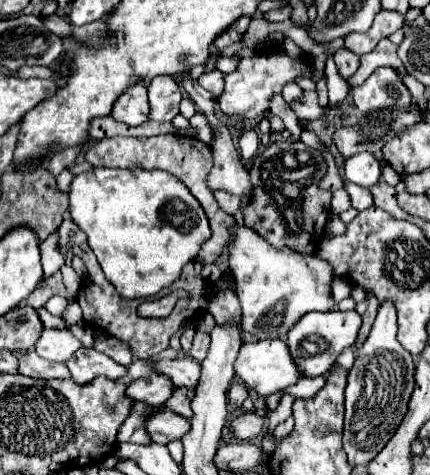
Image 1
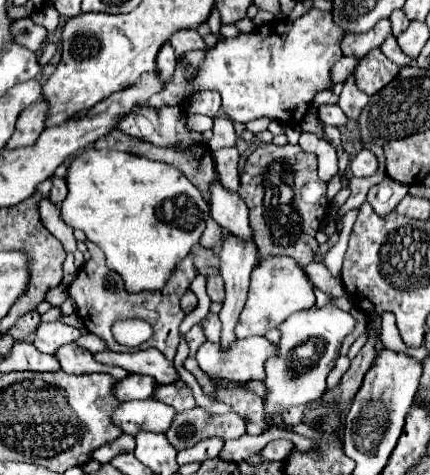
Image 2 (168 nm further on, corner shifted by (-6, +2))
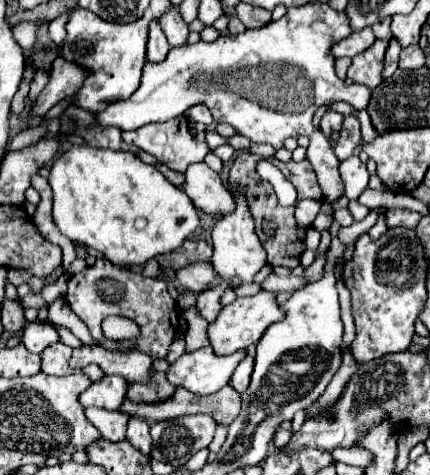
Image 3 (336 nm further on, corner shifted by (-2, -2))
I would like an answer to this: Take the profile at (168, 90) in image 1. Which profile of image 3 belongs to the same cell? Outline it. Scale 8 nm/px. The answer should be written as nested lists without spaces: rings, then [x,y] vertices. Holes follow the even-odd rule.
[[[158,22],[150,24],[150,34],[148,34],[148,60],[150,62],[162,62],[170,50],[170,44],[166,36],[160,30]]]

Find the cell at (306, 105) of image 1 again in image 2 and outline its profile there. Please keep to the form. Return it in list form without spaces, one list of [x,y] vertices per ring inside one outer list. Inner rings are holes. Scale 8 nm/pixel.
[[[338,104],[334,106],[320,106],[318,116],[324,124],[334,124],[334,126],[344,126],[348,122],[346,114],[342,114],[342,108]]]

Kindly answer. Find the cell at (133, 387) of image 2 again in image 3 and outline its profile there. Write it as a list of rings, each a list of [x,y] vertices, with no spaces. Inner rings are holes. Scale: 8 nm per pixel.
[[[104,376],[102,382],[94,382],[84,390],[84,394],[80,394],[80,402],[86,408],[96,406],[104,410],[120,410],[126,400],[128,386],[130,384],[122,376]]]

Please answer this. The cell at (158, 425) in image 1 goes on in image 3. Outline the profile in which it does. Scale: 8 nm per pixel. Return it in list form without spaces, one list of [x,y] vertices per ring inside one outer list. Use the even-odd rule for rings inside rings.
[[[86,408],[86,416],[100,430],[100,434],[106,440],[118,442],[118,440],[126,438],[126,426],[128,426],[130,414],[98,410],[98,408]]]

